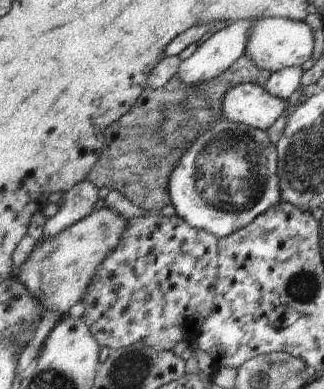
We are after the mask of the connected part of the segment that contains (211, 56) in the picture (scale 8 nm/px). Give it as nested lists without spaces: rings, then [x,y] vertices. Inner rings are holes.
[[[239,19],[238,21],[229,22],[227,27],[216,31],[214,34],[210,34],[210,36],[199,43],[194,53],[180,63],[179,72],[176,74],[176,77],[184,84],[194,85],[220,76],[238,58],[244,55],[253,22],[254,20]]]

